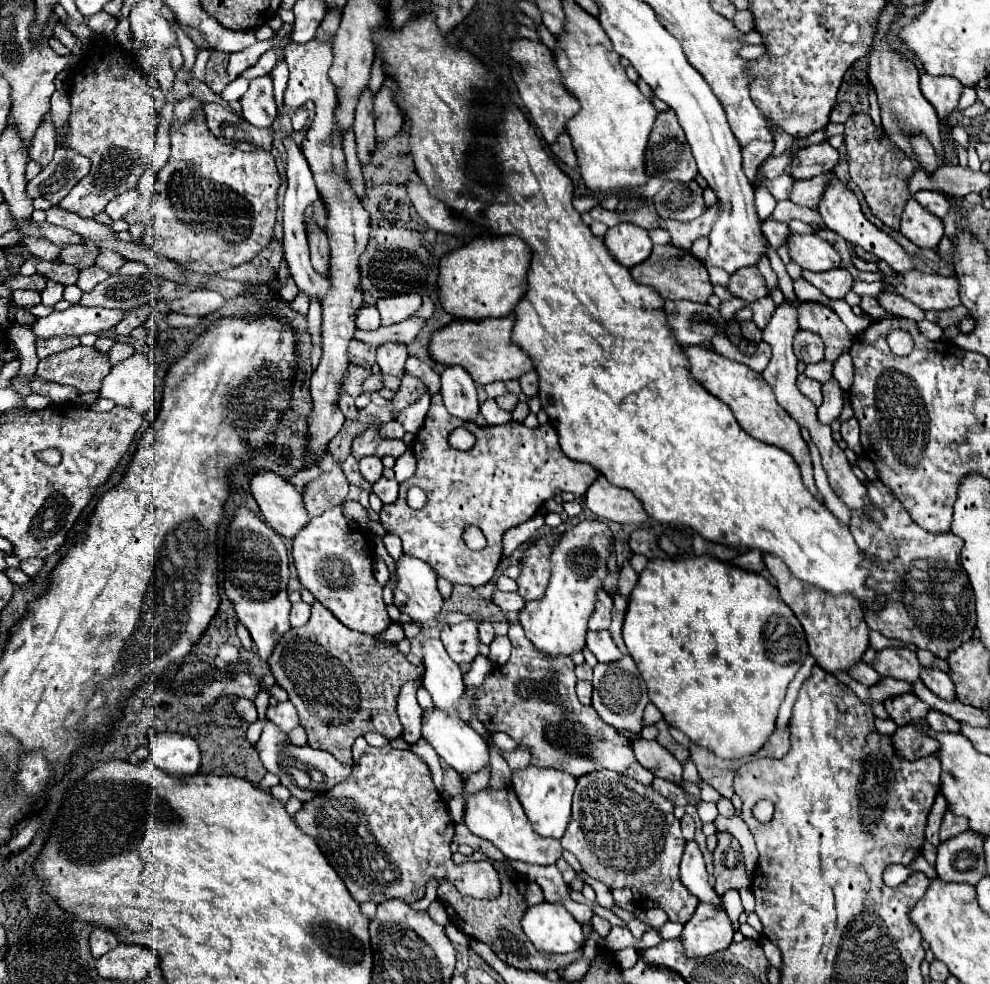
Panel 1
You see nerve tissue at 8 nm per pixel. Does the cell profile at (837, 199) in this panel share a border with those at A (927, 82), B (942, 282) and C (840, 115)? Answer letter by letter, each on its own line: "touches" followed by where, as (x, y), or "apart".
A: apart
B: touches (907, 271)
C: apart

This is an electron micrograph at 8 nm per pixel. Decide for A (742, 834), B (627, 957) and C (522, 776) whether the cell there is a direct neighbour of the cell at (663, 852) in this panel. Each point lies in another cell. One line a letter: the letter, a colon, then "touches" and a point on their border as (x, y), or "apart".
A: apart
B: apart
C: touches (571, 808)

